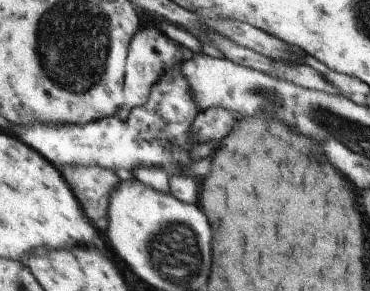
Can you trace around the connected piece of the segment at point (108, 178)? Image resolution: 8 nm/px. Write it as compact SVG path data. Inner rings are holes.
M64 165L62 169L66 173L66 181L74 185L74 193L82 197L82 205L88 207L87 215L90 215L94 225L107 231L110 199L120 187L120 177L113 169L102 165Z

